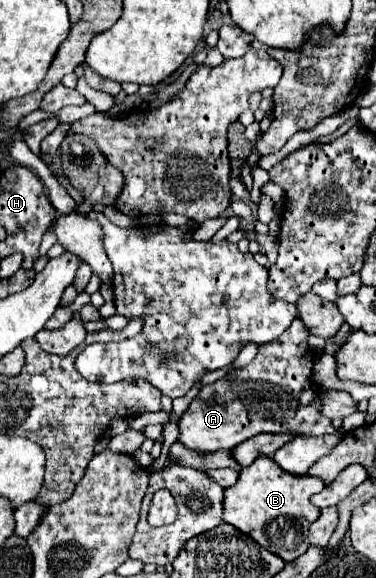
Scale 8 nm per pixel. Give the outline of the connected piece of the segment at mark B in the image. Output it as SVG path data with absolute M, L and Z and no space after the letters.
M257 456L251 466L241 470L239 482L225 490L223 520L249 534L255 542L281 556L285 562L291 562L309 548L309 526L319 516L319 510L309 498L321 492L323 486L321 478L293 476L279 468L269 456Z

